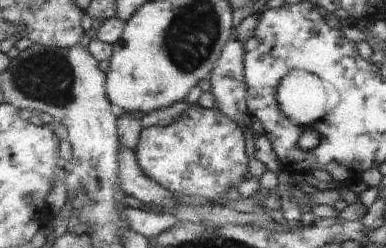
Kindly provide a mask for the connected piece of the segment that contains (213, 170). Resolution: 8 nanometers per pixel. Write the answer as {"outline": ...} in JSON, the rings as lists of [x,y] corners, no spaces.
{"outline":[[[198,103],[190,104],[188,108],[169,125],[151,125],[144,127],[139,134],[139,143],[135,155],[142,169],[152,180],[158,181],[163,187],[177,194],[198,194],[210,200],[219,202],[230,186],[242,180],[248,172],[248,156],[246,156],[246,136],[240,125],[228,118],[222,111],[207,109]]]}

